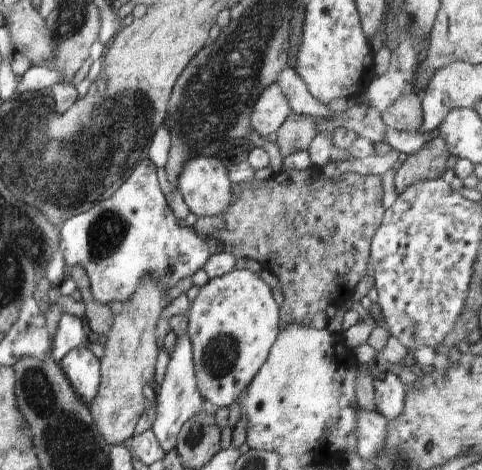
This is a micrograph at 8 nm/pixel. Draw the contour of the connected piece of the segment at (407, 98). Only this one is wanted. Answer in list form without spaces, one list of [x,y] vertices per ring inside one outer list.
[[[416,91],[404,92],[381,116],[388,128],[418,132],[423,120],[421,94]]]

